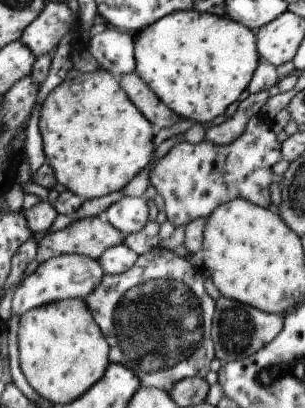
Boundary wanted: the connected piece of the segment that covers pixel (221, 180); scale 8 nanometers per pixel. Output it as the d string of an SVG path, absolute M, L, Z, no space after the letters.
M257 114L248 120L242 134L226 146L216 146L206 140L172 146L150 170L150 184L164 199L166 221L174 228L184 227L196 218L208 218L218 206L236 198L267 208L268 185L277 180L272 166L281 160L280 143L270 128L270 119Z

